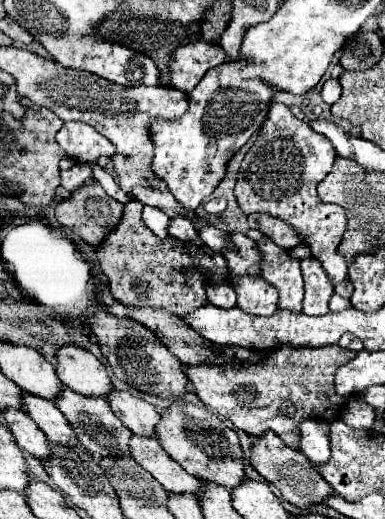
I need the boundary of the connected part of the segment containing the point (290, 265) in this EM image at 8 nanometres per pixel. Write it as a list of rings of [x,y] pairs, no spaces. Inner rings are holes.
[[[263,238],[257,242],[265,262],[261,266],[261,276],[273,284],[281,298],[279,308],[289,308],[295,312],[301,312],[301,300],[303,300],[303,276],[299,270],[299,260],[293,260],[287,256],[287,250],[275,246],[271,240]]]

